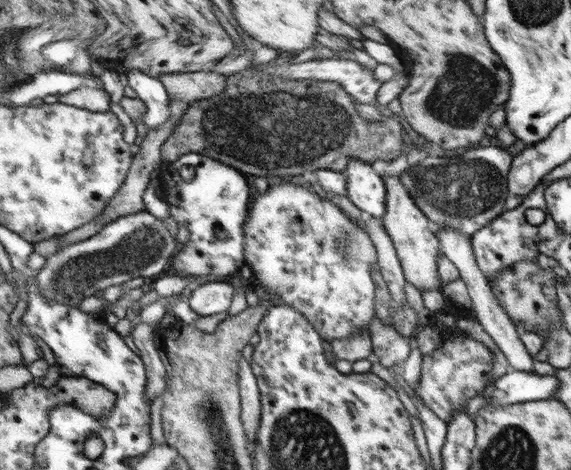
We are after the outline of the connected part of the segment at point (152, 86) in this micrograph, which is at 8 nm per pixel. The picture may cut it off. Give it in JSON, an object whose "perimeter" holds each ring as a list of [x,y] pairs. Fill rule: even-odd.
{"perimeter":[[[140,70],[128,72],[128,86],[132,87],[138,98],[146,104],[143,123],[149,129],[159,128],[170,118],[170,98],[160,79],[148,76]]]}

